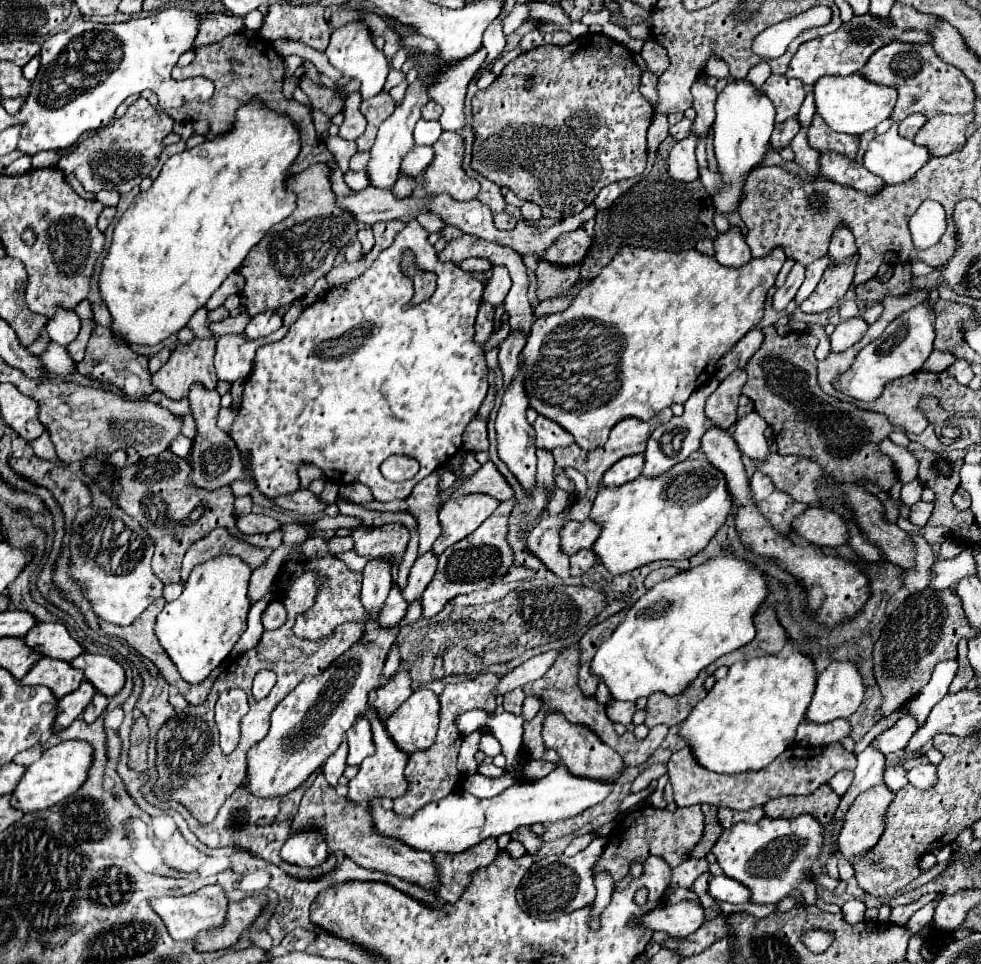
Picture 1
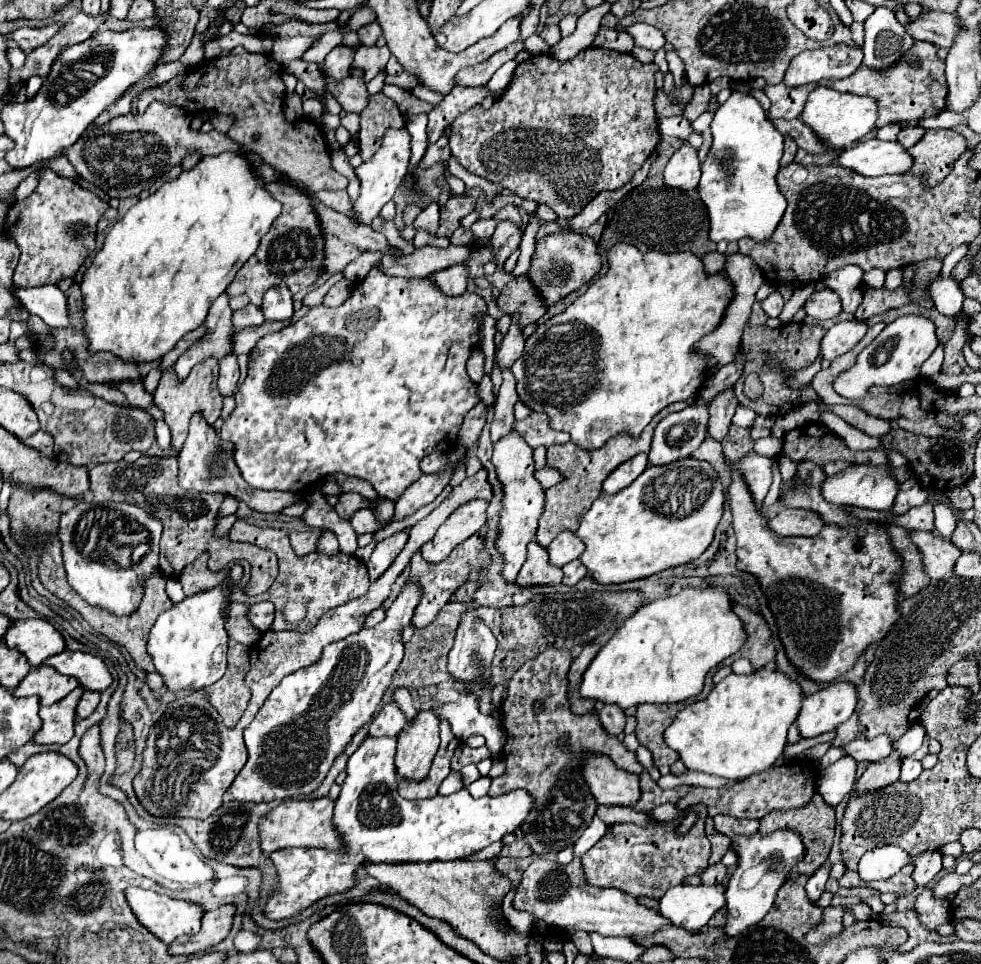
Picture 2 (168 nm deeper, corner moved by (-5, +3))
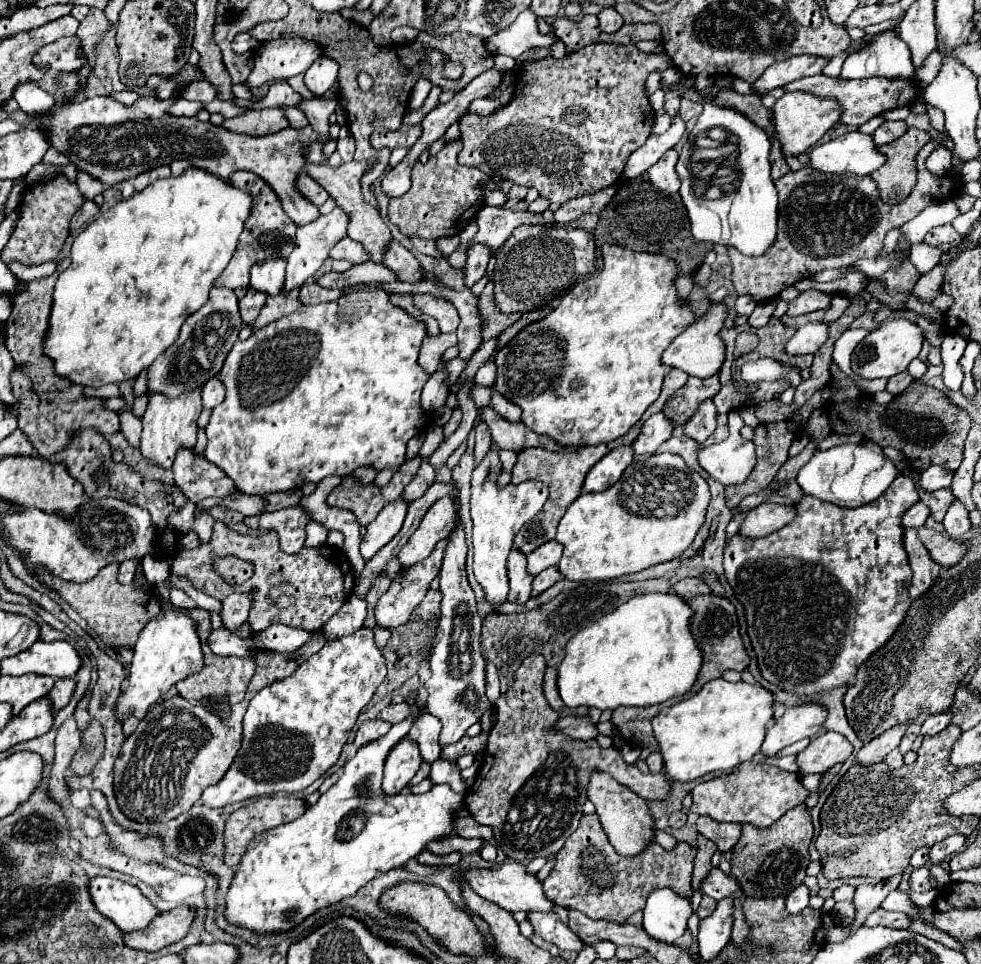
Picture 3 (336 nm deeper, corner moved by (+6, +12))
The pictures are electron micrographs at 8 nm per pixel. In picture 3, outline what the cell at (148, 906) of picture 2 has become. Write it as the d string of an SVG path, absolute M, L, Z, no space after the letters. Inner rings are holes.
M93 877L87 891L95 909L125 933L145 929L157 915L157 909L135 885L111 877Z

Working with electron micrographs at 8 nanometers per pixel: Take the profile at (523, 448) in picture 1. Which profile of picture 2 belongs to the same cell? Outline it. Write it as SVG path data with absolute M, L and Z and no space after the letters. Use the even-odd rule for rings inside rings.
M510 430L504 438L500 438L494 444L494 454L492 454L498 480L504 484L504 508L500 512L500 522L498 522L498 530L500 530L498 550L504 556L504 578L508 582L516 580L516 574L526 560L526 546L536 538L538 518L544 508L544 488L534 478L536 468L534 468L532 452L534 450L526 444L524 434Z

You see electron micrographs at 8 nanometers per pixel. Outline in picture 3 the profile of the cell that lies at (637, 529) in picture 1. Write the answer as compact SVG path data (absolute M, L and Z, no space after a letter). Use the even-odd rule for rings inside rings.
M661 453L649 459L635 459L621 475L621 479L601 493L581 493L559 521L555 541L563 545L563 557L557 565L559 573L569 581L605 581L639 573L647 567L679 557L695 539L705 509L709 505L709 485L693 469L685 465L679 455Z

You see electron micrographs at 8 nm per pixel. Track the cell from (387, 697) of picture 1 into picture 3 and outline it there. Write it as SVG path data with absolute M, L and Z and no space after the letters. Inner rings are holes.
M373 719L373 721L365 721L361 727L359 727L359 731L355 733L355 747L359 749L359 747L363 747L363 745L367 745L367 743L371 743L371 741L377 741L379 737L383 737L387 731L389 731L389 723L387 721L381 721L381 719Z

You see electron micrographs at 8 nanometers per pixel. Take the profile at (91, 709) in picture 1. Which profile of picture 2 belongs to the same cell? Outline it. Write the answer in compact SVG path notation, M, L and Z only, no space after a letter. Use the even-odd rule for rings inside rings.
M86 690L86 692L82 694L82 702L80 702L78 708L76 708L76 716L78 716L78 718L88 718L88 716L96 710L98 702L100 702L100 692Z

